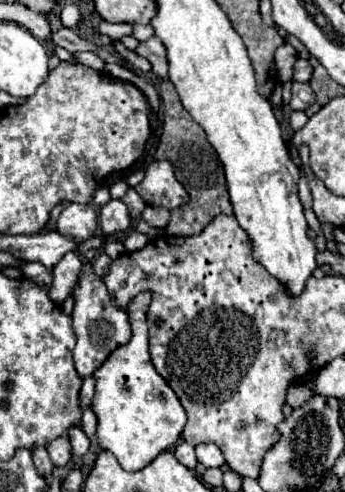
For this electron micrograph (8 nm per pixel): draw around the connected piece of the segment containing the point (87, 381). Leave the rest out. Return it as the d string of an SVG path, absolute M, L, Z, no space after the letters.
M93 376L84 379L83 385L79 393L79 401L82 409L85 409L91 404L91 399L95 393L95 380Z

